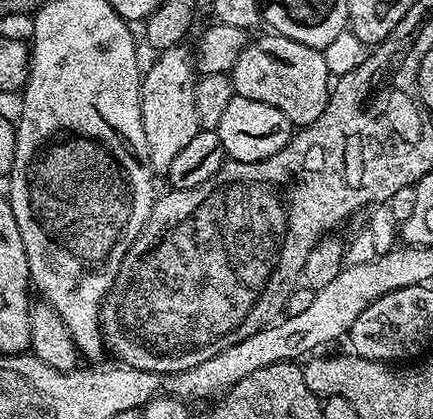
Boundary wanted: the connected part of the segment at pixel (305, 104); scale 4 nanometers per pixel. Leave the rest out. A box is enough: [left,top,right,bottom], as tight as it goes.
[230,31,330,127]

